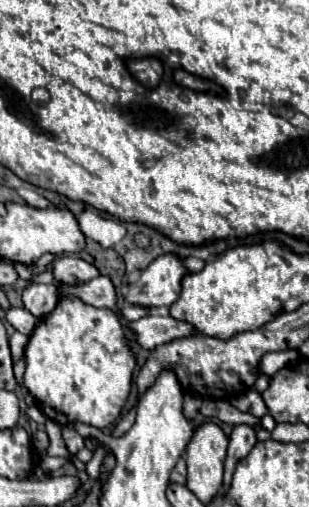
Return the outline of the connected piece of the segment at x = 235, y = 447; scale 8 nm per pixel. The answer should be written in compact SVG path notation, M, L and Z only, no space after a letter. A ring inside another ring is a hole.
M235 425L233 433L229 435L229 449L227 449L227 459L225 459L225 489L229 487L229 481L233 477L233 469L237 465L237 461L241 457L245 457L249 453L249 449L253 449L253 445L257 443L255 439L255 429L249 425Z

